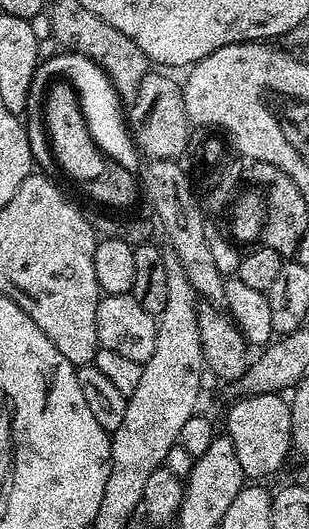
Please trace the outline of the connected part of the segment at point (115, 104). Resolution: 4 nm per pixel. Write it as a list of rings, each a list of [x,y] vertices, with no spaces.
[[[60,53],[51,58],[51,60],[40,64],[38,70],[35,71],[33,85],[30,86],[30,97],[25,112],[26,126],[31,129],[42,126],[43,94],[48,86],[52,84],[53,78],[51,79],[51,75],[59,75],[55,77],[65,76],[66,80],[77,91],[87,128],[104,156],[107,156],[114,164],[131,172],[136,172],[138,170],[137,157],[139,158],[139,153],[130,135],[126,120],[124,116],[123,119],[121,117],[121,109],[119,107],[121,106],[120,97],[102,68],[84,55],[78,53]]]

